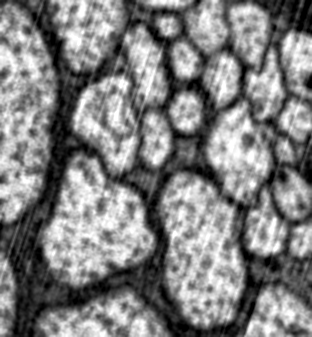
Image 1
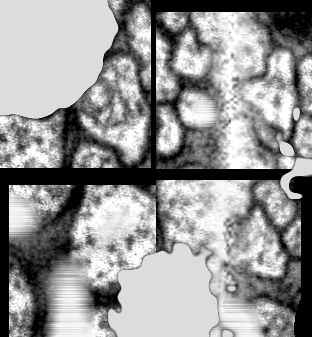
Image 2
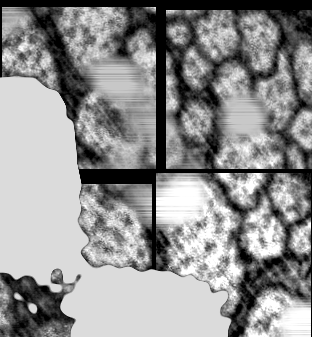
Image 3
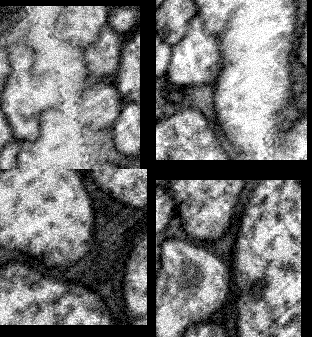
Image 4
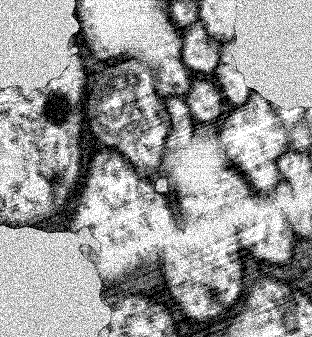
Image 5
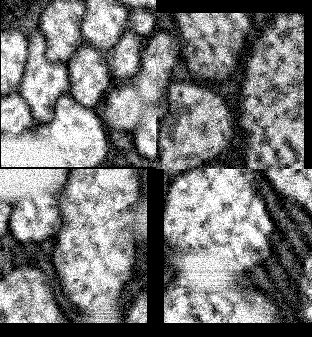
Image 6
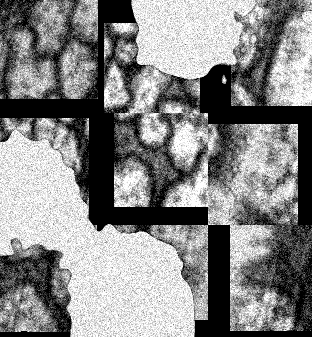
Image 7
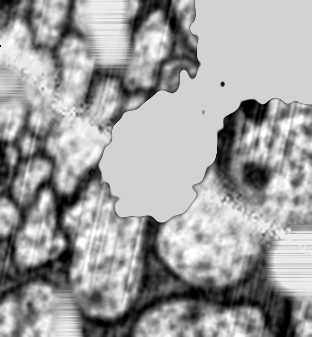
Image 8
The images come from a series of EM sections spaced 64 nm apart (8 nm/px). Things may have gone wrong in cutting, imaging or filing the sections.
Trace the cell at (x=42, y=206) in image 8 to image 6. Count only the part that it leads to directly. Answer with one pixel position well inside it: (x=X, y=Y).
(x=35, y=217)

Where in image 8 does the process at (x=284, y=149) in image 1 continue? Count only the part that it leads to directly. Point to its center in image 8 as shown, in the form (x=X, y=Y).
(x=29, y=146)

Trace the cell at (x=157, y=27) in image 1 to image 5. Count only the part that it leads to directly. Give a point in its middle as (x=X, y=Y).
(x=183, y=12)

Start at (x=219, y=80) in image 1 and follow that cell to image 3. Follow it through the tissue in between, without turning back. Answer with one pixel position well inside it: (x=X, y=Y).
(x=231, y=84)

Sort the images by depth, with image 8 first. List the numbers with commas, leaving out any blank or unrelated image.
8, 5, 2, 7, 4, 6, 3, 1

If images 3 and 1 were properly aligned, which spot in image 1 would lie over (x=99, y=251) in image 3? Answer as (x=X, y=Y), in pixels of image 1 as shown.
(x=104, y=236)

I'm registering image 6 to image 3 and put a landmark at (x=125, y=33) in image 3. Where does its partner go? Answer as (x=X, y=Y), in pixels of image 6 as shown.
(x=180, y=39)

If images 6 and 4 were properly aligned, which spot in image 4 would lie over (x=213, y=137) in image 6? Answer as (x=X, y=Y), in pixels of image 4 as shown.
(x=209, y=296)

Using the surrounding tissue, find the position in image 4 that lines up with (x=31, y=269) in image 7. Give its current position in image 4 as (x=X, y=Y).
(x=194, y=94)

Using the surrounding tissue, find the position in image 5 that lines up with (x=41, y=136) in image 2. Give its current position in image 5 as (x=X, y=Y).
(x=55, y=144)

